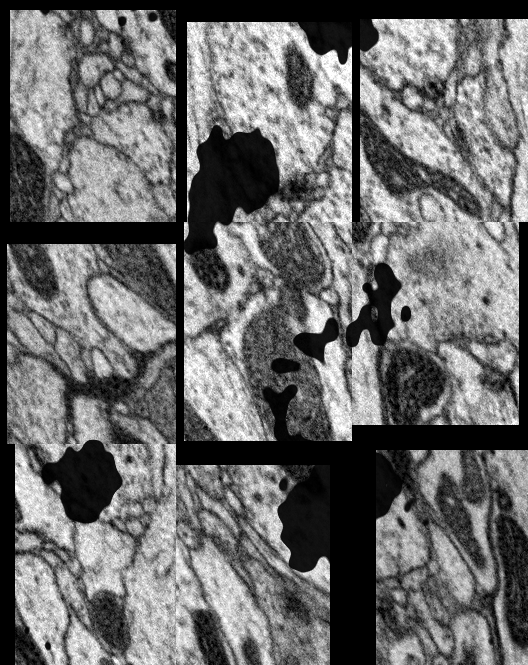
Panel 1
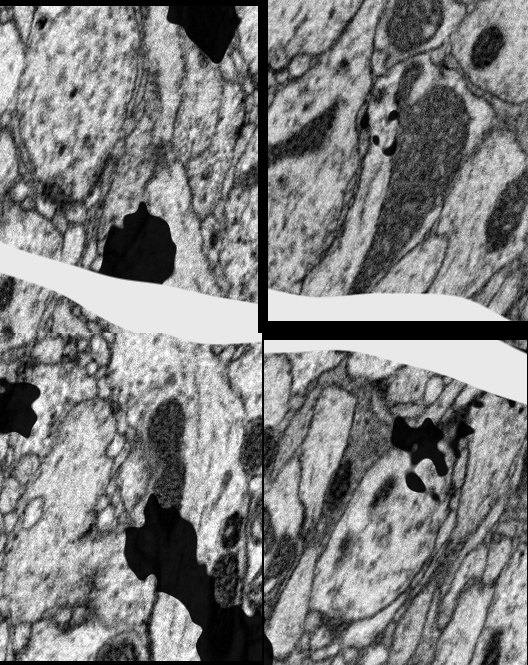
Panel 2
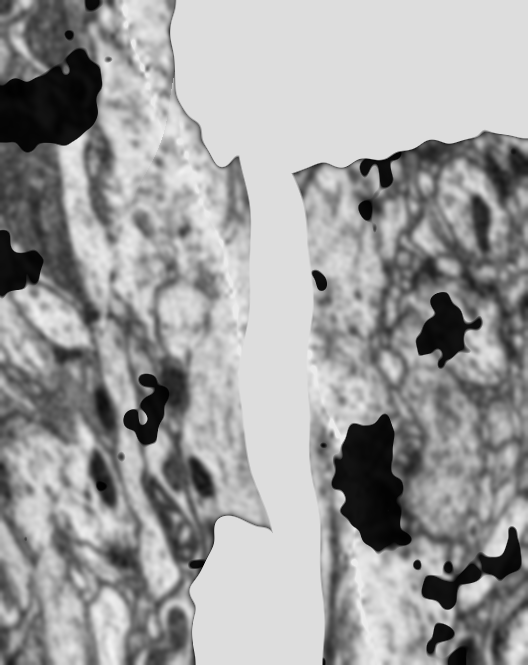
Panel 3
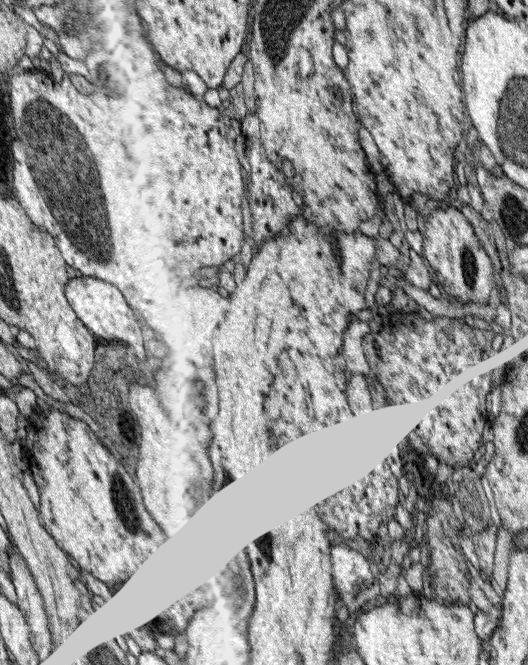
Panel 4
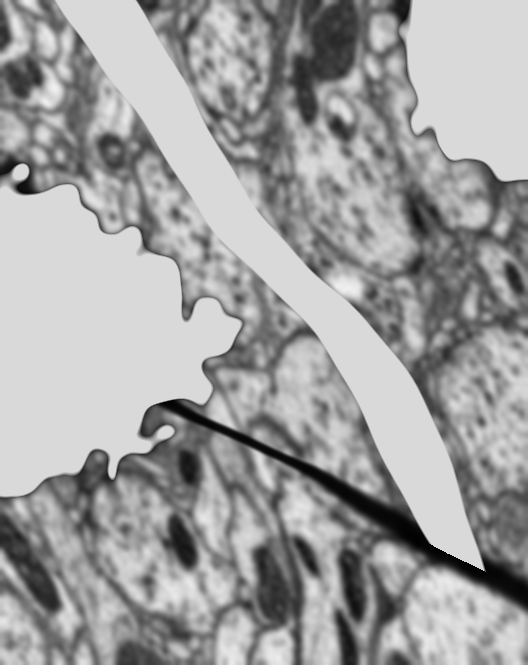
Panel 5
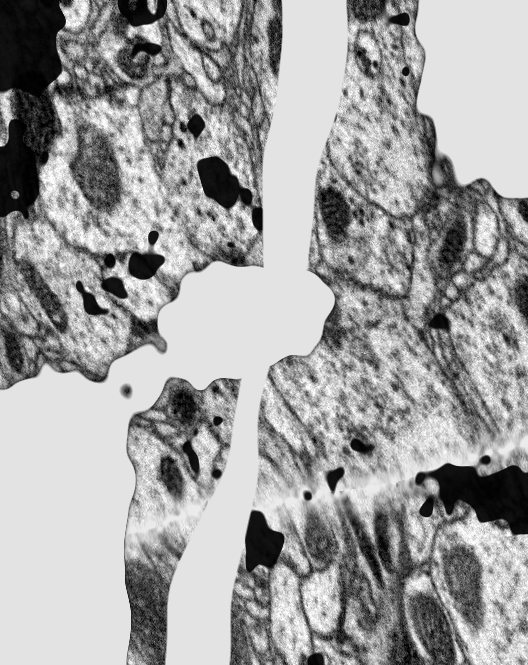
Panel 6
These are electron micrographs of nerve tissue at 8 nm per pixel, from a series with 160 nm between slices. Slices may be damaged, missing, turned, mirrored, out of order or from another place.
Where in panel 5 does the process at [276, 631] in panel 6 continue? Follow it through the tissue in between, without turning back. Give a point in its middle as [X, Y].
[236, 636]

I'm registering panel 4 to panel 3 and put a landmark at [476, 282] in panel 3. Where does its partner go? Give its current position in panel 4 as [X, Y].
[466, 344]

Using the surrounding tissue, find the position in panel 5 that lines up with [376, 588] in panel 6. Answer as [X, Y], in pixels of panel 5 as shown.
[330, 631]

